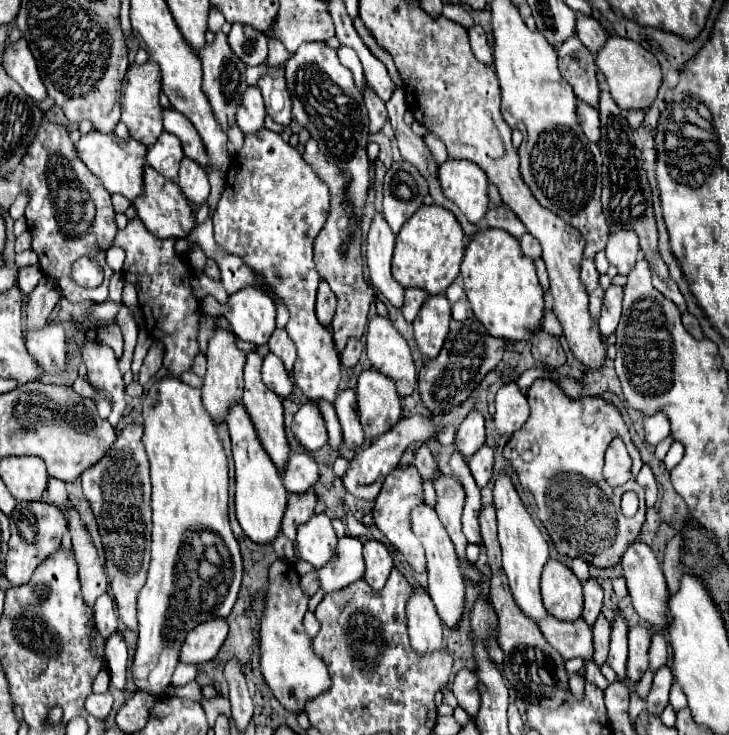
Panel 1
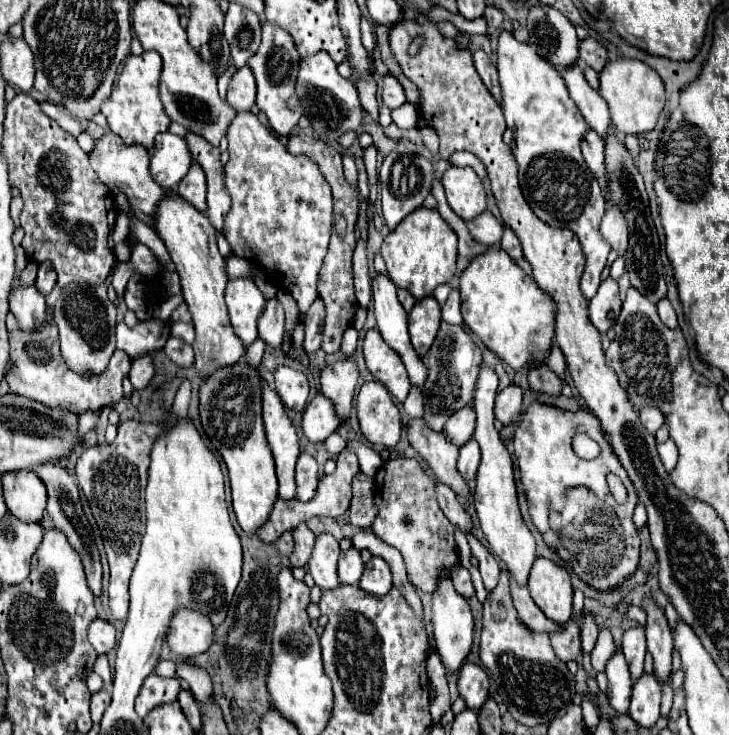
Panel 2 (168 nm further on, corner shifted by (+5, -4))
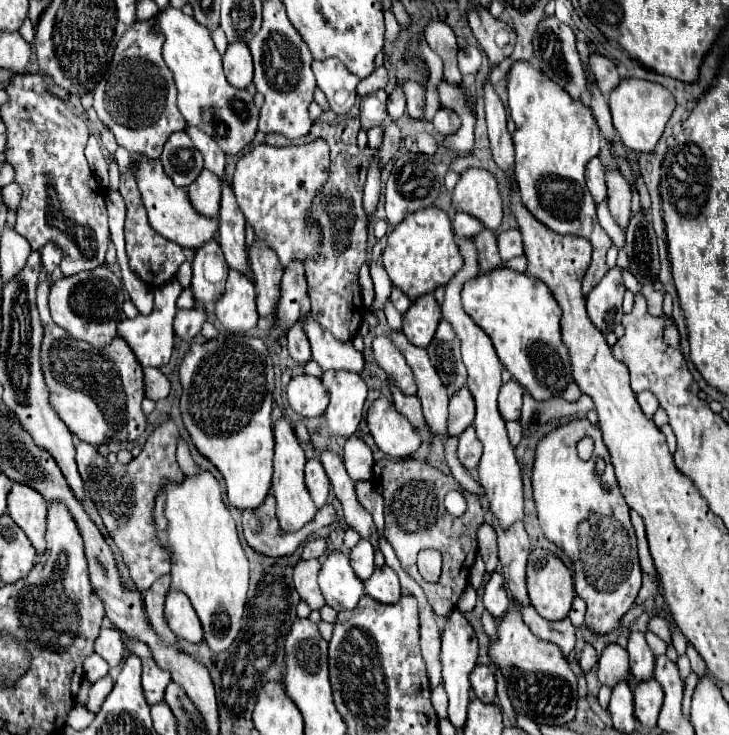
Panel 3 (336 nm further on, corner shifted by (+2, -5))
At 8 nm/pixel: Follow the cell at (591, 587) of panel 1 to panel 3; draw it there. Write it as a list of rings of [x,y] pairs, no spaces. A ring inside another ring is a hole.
[[[588,643],[584,645],[584,651],[580,653],[578,663],[580,663],[582,673],[588,673],[588,671],[598,663],[598,655],[596,655],[596,651],[594,651],[594,647],[592,647],[592,645],[588,645]]]

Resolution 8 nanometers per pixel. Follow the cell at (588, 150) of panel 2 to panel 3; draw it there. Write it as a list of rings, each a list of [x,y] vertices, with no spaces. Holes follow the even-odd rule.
[[[592,159],[586,167],[586,185],[590,189],[590,195],[594,197],[596,205],[606,201],[608,191],[606,191],[606,181],[604,181],[604,167],[600,159]]]

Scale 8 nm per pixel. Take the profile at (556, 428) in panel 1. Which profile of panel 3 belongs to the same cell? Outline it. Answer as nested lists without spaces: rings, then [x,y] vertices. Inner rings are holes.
[[[582,419],[548,433],[536,449],[532,487],[544,535],[562,547],[572,561],[574,589],[586,603],[584,625],[596,635],[616,631],[620,627],[620,619],[638,597],[642,569],[636,553],[636,535],[630,525],[630,509],[618,489],[600,429],[590,425],[588,419]],[[584,437],[594,439],[594,461],[582,461],[576,453],[576,443]],[[596,457],[606,461],[608,477],[600,479],[594,475]],[[602,483],[608,483],[610,491],[604,491]]]

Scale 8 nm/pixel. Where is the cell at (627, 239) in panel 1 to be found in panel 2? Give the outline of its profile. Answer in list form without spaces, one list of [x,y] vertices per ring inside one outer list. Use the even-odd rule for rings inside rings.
[[[607,206],[605,218],[601,222],[601,236],[611,246],[611,250],[615,250],[619,256],[627,252],[627,240],[629,240],[627,224],[621,212],[617,212],[617,208],[613,206]]]

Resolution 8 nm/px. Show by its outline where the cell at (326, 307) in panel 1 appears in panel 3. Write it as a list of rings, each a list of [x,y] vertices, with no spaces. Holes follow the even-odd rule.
[[[300,321],[290,327],[286,339],[288,339],[288,343],[286,343],[288,353],[290,353],[290,357],[292,357],[296,363],[304,365],[304,363],[308,363],[308,361],[312,359],[312,357],[310,357],[312,353],[310,353],[308,337],[304,337],[304,329],[300,329]]]

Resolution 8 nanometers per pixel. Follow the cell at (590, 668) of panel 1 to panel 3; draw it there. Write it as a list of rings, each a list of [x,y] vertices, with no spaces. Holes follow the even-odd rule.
[[[512,599],[512,603],[520,609],[522,621],[530,627],[532,633],[536,633],[538,639],[558,645],[564,655],[568,655],[568,653],[574,649],[576,629],[572,627],[572,623],[570,623],[568,617],[566,617],[566,619],[560,619],[560,621],[548,621],[548,619],[540,617],[540,615],[532,609],[532,605],[522,605],[522,603],[516,601],[516,599]]]

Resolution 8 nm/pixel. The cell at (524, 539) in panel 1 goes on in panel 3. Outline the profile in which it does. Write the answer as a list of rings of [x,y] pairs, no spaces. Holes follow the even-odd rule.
[[[462,239],[460,241],[460,251],[464,255],[464,267],[444,285],[446,289],[446,299],[442,303],[442,315],[452,323],[456,335],[460,337],[462,343],[462,361],[468,369],[468,389],[474,395],[476,401],[476,419],[474,419],[474,427],[478,433],[478,439],[484,445],[484,453],[482,459],[478,463],[478,475],[480,475],[480,485],[486,489],[486,499],[490,505],[490,513],[494,517],[500,519],[502,527],[512,525],[514,521],[524,517],[524,505],[522,505],[522,475],[520,475],[520,467],[516,463],[514,451],[508,443],[508,435],[506,435],[506,425],[504,419],[498,411],[496,405],[496,397],[498,391],[502,387],[502,365],[496,357],[494,345],[492,341],[486,337],[486,333],[468,317],[468,313],[462,309],[462,301],[460,301],[460,291],[462,285],[466,281],[470,281],[472,277],[480,275],[480,267],[478,267],[478,251],[476,245],[472,243],[472,239]]]

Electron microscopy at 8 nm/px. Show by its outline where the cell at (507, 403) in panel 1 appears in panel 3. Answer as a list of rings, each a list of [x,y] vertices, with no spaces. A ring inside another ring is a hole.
[[[514,379],[502,385],[498,395],[498,409],[504,421],[518,421],[522,409],[522,393],[524,389],[520,389],[520,385]]]

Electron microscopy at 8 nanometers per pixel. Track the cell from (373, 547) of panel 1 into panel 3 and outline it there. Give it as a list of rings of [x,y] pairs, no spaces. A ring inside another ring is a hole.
[[[376,567],[372,577],[364,581],[364,587],[366,587],[366,593],[384,603],[384,605],[392,605],[392,603],[398,603],[398,599],[402,597],[400,595],[400,583],[398,583],[398,575],[388,567]]]

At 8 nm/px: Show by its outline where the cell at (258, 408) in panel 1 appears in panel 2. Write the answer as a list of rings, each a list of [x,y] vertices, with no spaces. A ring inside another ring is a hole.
[[[261,380],[263,390],[263,424],[267,432],[267,442],[273,452],[277,464],[277,480],[279,480],[279,498],[291,500],[295,498],[295,462],[299,456],[299,438],[285,414],[285,406],[277,392]]]

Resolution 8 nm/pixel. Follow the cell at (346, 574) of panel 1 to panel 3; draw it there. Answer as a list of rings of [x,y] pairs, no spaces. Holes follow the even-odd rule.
[[[360,539],[358,545],[350,553],[350,563],[352,563],[354,573],[362,581],[366,581],[374,571],[374,547],[372,547],[372,543],[366,539]]]

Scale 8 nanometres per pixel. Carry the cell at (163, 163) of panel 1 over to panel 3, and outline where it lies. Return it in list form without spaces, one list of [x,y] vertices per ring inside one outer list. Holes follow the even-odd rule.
[[[186,131],[172,133],[162,151],[162,165],[178,187],[188,187],[202,171],[202,153],[194,147]]]

